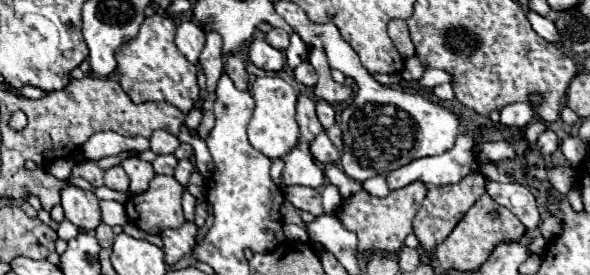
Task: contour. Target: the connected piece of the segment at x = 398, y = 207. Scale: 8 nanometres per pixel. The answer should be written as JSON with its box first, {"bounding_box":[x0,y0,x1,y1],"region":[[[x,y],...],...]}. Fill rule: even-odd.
{"bounding_box":[336,181,426,255],"region":[[[416,181],[410,183],[402,189],[390,191],[390,195],[386,195],[384,199],[376,199],[374,195],[368,195],[368,191],[360,191],[350,195],[348,199],[344,199],[338,209],[336,209],[336,217],[342,221],[342,225],[356,233],[358,237],[358,255],[364,253],[372,253],[372,251],[384,251],[384,253],[398,253],[404,247],[404,239],[412,233],[412,219],[416,215],[416,211],[422,205],[422,199],[426,197],[426,185]]]}

